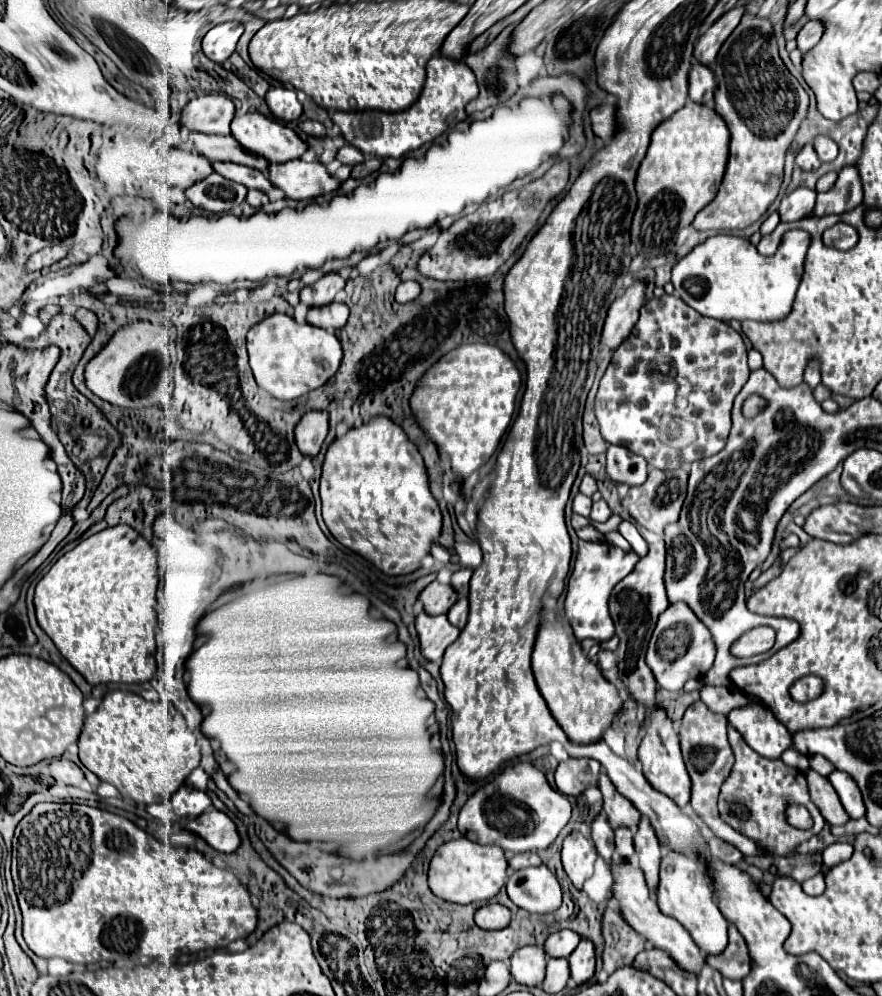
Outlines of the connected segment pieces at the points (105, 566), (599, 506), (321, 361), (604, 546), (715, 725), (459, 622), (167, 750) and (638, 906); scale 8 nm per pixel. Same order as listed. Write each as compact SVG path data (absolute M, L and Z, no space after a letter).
M115 525L67 551L37 583L37 621L89 685L145 683L157 671L157 583L153 547L129 525Z
M603 499L593 503L593 511L591 511L591 519L593 521L607 521L609 515L611 515L611 509L607 507L607 503Z
M333 301L331 305L311 307L307 313L307 323L303 325L295 323L295 319L285 313L273 313L263 321L255 323L247 333L247 353L257 385L269 395L283 401L297 399L325 385L339 369L343 357L341 343L331 331L341 329L347 323L347 317L349 307L345 303Z
M579 541L579 551L575 557L573 573L567 583L567 597L565 597L565 617L569 619L573 633L579 641L591 637L601 643L615 635L607 601L611 597L611 589L635 569L637 561L639 561L639 555L635 551L623 551L605 541L599 541L599 543Z
M697 701L693 703L687 711L685 711L685 717L683 717L683 727L679 731L679 737L681 737L681 749L683 749L683 759L685 759L685 765L687 765L687 771L689 771L689 777L691 777L691 807L695 809L695 813L709 825L713 827L715 835L721 837L723 841L729 841L731 845L735 845L743 855L749 855L749 857L761 857L761 855L767 855L767 857L773 857L771 851L759 847L755 841L747 839L745 835L733 831L731 827L727 827L721 817L719 817L719 811L717 811L717 797L719 797L719 789L723 785L723 781L727 779L727 775L731 773L733 769L733 751L731 751L731 745L727 741L727 717L723 715L717 715L713 711L707 709L705 703Z
M459 597L459 601L447 613L449 623L463 629L467 623L467 613L469 613L469 601L467 601L467 597Z
M111 691L99 709L85 719L79 737L79 759L101 781L119 789L135 803L169 801L189 773L199 767L201 751L183 715L163 701L151 703L131 691Z
M621 859L619 865L613 865L613 867L611 867L611 875L613 875L613 887L611 887L611 891L613 891L613 897L615 897L617 903L619 903L619 909L621 909L623 919L625 919L639 935L643 935L647 941L651 941L655 947L659 947L659 949L667 951L671 957L675 957L675 961L677 961L683 969L687 969L687 971L699 975L701 965L705 963L705 957L701 955L699 947L695 945L695 941L691 939L691 935L687 933L687 929L685 929L679 921L671 919L671 917L667 917L667 915L663 915L663 913L659 911L657 903L655 903L655 901L651 899L651 895L649 895L649 887L647 887L647 883L645 883L643 871L641 871L639 867L633 867L627 859Z

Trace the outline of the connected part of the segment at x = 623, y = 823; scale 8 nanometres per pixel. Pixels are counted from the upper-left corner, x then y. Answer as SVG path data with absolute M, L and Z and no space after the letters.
M603 771L599 773L599 789L603 793L603 811L607 813L611 827L631 827L635 831L641 813L615 789L611 779Z

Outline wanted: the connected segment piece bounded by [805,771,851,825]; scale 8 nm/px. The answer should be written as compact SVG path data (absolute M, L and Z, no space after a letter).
M807 771L805 775L807 775L809 793L813 797L813 803L821 811L823 819L829 825L845 825L851 817L843 809L843 805L839 801L839 795L835 793L835 789L829 783L829 779L823 777L823 775L819 775L819 773L815 773L815 771Z

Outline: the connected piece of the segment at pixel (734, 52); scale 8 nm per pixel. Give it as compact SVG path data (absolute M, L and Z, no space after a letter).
M751 13L743 15L743 21L723 43L713 71L717 77L715 111L729 127L731 147L719 193L707 209L695 215L693 227L697 231L735 231L761 219L777 199L785 153L807 117L809 93L783 65L771 21Z

